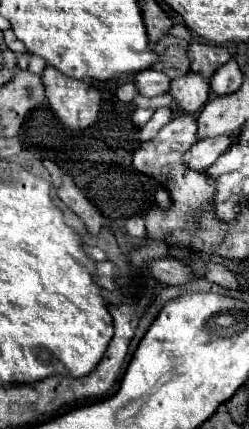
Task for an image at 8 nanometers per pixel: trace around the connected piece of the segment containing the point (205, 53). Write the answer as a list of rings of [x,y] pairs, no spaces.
[[[193,43],[189,47],[189,59],[191,59],[191,71],[205,75],[207,81],[209,81],[213,77],[215,69],[221,67],[225,61],[229,61],[231,55],[225,47]]]

